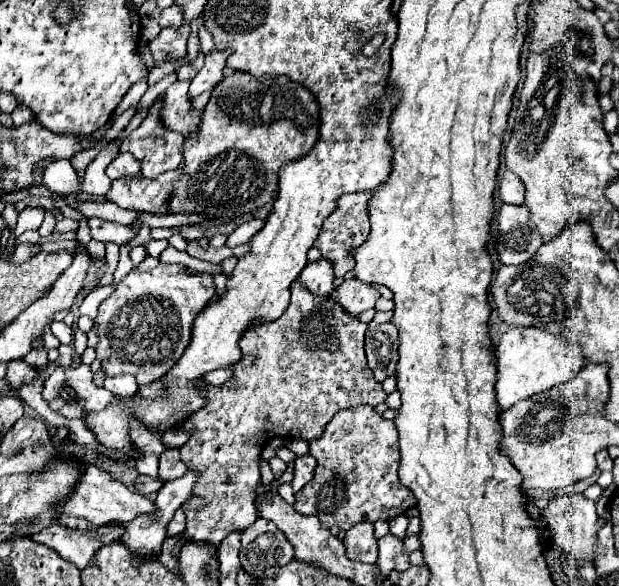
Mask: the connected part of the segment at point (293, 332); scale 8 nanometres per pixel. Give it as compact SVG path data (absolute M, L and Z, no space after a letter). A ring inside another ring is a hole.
M295 281L295 285L291 285L291 303L285 309L283 317L279 317L277 321L251 325L251 329L243 333L239 341L241 359L229 367L233 377L223 385L207 385L201 380L196 382L199 395L205 397L205 405L197 413L191 413L187 421L183 421L183 425L173 429L187 431L191 435L189 441L181 447L181 459L189 469L201 471L201 481L199 485L195 485L193 493L201 493L201 497L207 501L207 505L199 513L191 513L191 509L185 509L185 535L189 539L211 541L219 545L231 531L247 529L257 519L257 509L251 497L255 495L257 483L261 479L259 455L267 441L277 435L313 441L315 437L319 437L319 433L323 433L323 425L331 421L337 411L357 405L375 407L387 399L381 383L377 383L371 377L371 369L367 369L363 349L365 329L367 323L359 321L359 317L349 315L331 295L319 297L311 293L303 283Z

